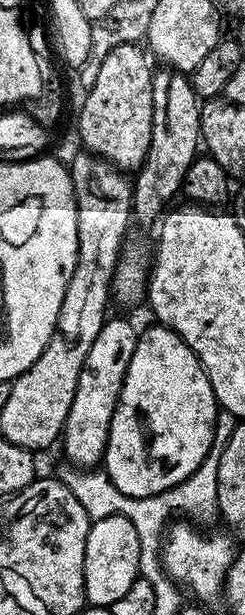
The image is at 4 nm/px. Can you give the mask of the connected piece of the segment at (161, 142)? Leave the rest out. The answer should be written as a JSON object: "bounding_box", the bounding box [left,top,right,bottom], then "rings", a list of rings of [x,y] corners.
{"bounding_box":[131,67,202,226],"rings":[[[167,67],[153,72],[152,90],[154,91],[154,123],[150,135],[150,151],[148,158],[134,177],[131,216],[135,224],[137,221],[140,225],[155,226],[165,210],[169,208],[168,200],[175,193],[181,192],[186,171],[198,156],[196,148],[200,149],[202,145],[200,129],[202,105],[191,80],[185,74],[177,73]]]}

